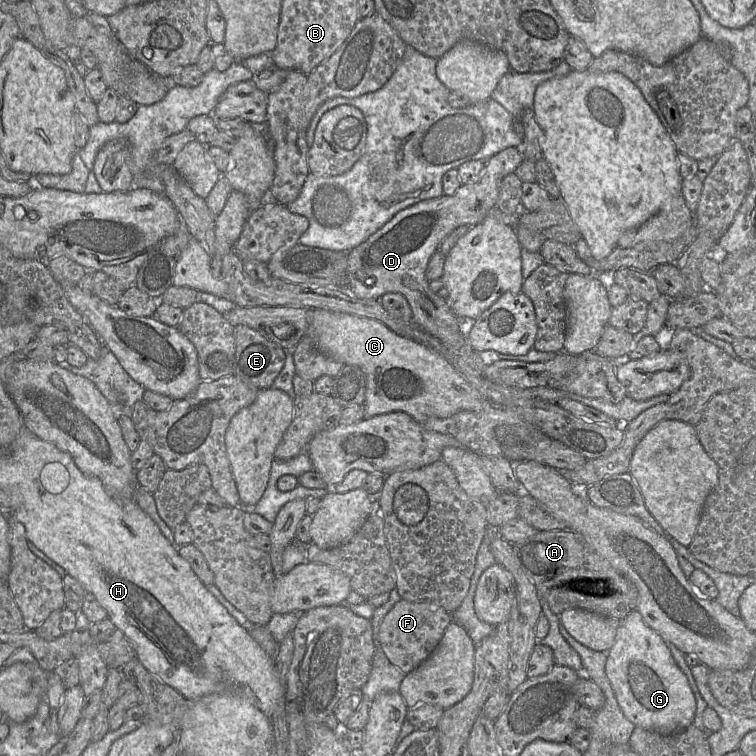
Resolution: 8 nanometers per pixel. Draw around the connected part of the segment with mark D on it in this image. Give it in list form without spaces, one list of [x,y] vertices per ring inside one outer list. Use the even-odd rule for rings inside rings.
[[[508,147],[493,155],[489,160],[483,161],[484,169],[476,182],[462,184],[452,195],[442,195],[438,198],[424,200],[399,211],[366,241],[348,252],[346,275],[340,279],[340,286],[337,287],[337,290],[359,299],[375,300],[379,300],[386,293],[402,294],[411,307],[413,322],[441,341],[454,354],[457,354],[457,350],[460,350],[467,343],[468,337],[462,334],[457,316],[450,309],[446,299],[431,291],[430,281],[425,275],[428,262],[440,248],[442,241],[457,227],[462,225],[475,226],[484,220],[488,212],[497,205],[502,179],[510,173],[515,173],[523,160],[524,156],[517,147]]]

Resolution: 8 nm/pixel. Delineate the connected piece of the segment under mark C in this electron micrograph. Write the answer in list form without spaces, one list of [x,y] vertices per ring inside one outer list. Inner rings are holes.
[[[326,309],[310,310],[310,324],[306,335],[318,349],[343,365],[358,366],[366,375],[363,419],[402,411],[418,423],[424,423],[432,417],[447,418],[460,411],[479,411],[489,402],[444,357],[420,343],[395,334],[383,323]]]

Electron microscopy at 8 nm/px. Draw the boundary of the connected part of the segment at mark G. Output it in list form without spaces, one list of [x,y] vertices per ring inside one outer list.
[[[632,610],[621,620],[615,643],[607,652],[605,671],[623,714],[636,727],[674,734],[694,723],[696,699],[687,677],[675,662],[665,640],[645,623],[637,610]]]

